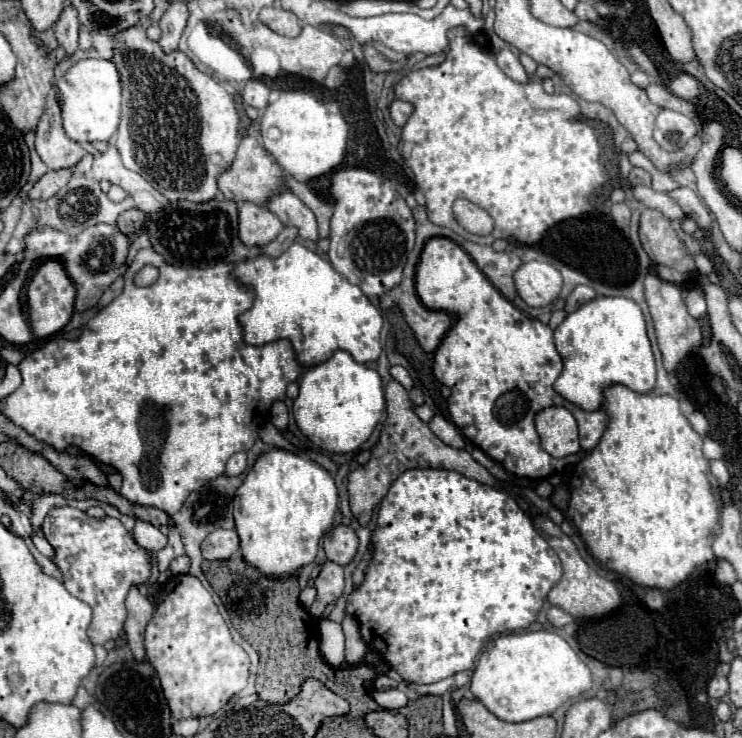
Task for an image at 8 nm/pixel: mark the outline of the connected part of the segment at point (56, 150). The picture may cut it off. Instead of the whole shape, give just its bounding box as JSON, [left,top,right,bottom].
[36,95,86,169]

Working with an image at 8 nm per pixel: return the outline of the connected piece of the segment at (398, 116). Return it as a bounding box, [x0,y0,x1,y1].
[390,99,414,127]

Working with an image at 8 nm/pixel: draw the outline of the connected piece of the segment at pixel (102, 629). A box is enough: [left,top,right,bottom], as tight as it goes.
[42,507,150,645]

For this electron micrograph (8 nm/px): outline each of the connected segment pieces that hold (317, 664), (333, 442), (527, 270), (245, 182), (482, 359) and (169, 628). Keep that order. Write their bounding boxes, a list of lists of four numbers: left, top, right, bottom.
[[206,555,380,713],[292,349,384,453],[514,261,562,307],[218,135,282,205],[416,237,608,479],[146,575,250,719]]

